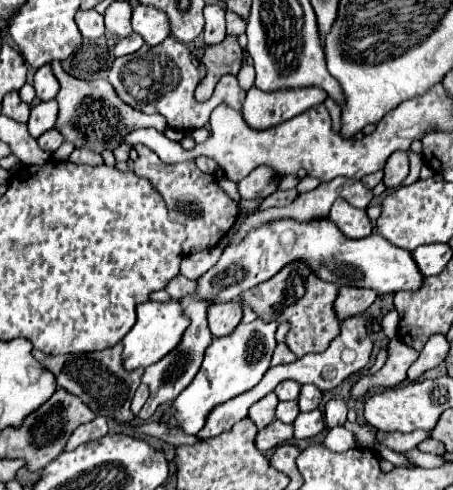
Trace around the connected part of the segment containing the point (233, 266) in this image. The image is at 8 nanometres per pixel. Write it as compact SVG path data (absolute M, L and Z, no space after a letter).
M292 218L272 220L258 228L252 228L238 244L228 244L214 264L200 280L196 288L196 300L206 298L214 302L230 302L240 298L242 292L256 284L266 282L282 270L282 266L302 260L310 270L326 282L336 286L358 286L372 288L378 294L418 290L422 286L422 274L408 250L396 248L386 242L380 234L370 234L368 238L350 240L346 238L330 218L314 218L308 222L298 222Z

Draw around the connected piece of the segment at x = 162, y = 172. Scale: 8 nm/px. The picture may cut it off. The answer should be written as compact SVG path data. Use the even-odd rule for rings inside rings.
M136 144L138 158L132 166L132 172L136 176L148 178L152 186L158 190L158 194L164 198L168 214L174 222L180 222L186 228L186 242L182 246L184 254L202 252L208 248L218 246L222 236L228 234L228 230L234 226L238 218L238 206L236 202L218 186L216 178L210 174L204 174L194 160L178 162L178 164L164 164L148 146Z

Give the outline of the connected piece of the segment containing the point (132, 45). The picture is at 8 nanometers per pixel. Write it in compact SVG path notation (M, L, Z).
M130 34L126 38L122 38L116 48L114 48L114 54L116 56L126 56L126 54L134 54L136 50L140 50L144 46L144 40L138 36L138 34Z

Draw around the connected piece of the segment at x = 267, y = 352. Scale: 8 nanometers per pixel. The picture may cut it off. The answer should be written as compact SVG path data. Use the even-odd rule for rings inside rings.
M256 318L250 324L240 324L234 334L212 340L212 344L206 348L200 372L190 382L190 386L182 390L180 396L174 400L176 414L172 418L180 422L180 428L186 434L200 432L206 422L206 416L214 406L254 388L262 380L262 376L270 368L270 358L276 348L276 328L278 322L264 322Z

